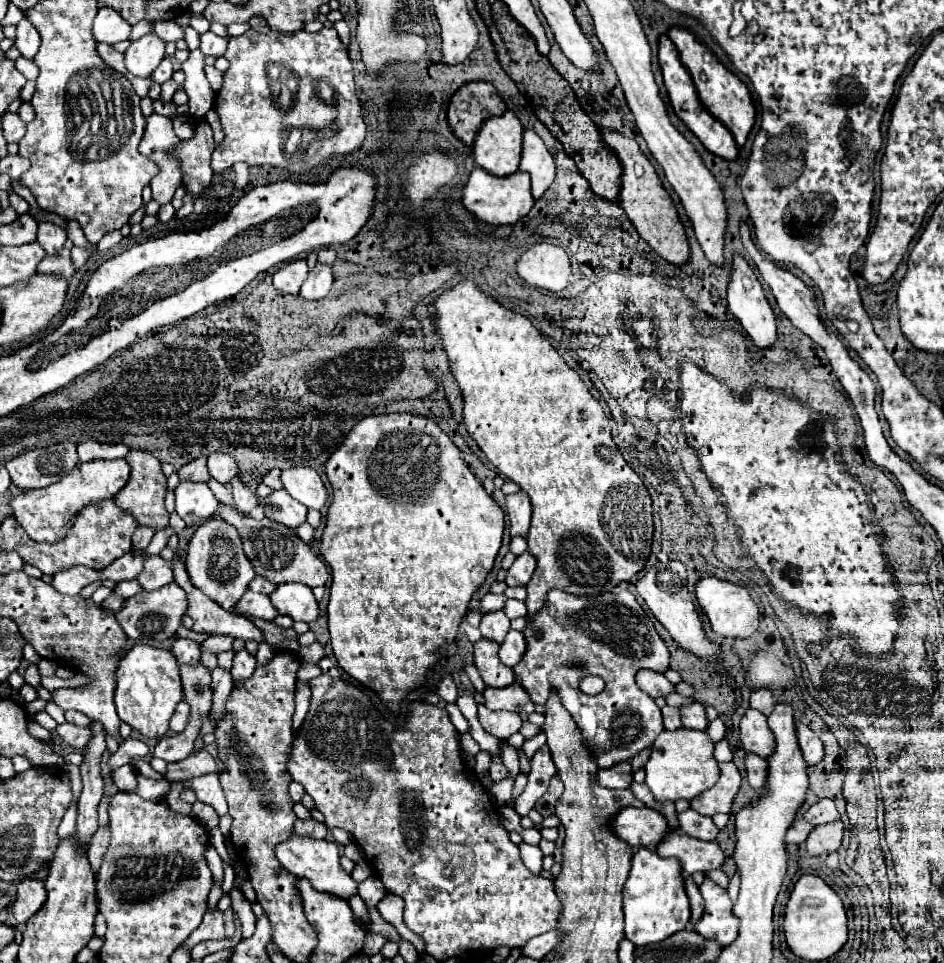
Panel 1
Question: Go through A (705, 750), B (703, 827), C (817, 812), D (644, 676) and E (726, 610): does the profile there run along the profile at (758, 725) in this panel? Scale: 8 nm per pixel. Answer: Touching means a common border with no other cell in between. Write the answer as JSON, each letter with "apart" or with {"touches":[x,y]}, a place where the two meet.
{"A":"apart","B":"apart","C":"apart","D":"apart","E":"apart"}

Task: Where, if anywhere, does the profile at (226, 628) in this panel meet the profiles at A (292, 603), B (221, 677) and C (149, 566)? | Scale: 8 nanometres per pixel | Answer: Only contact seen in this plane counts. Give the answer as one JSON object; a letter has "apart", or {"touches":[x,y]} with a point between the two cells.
{"A":"apart","B":"apart","C":{"touches":[173,570]}}

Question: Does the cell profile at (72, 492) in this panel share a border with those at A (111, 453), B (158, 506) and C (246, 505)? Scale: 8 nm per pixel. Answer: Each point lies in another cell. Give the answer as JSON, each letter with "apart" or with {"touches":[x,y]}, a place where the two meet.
{"A":{"touches":[102,459]},"B":{"touches":[129,475]},"C":"apart"}

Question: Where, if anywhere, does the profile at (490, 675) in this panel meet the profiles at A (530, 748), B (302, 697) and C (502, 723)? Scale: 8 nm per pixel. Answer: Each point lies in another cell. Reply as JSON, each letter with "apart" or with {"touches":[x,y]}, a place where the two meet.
{"A":"apart","B":"apart","C":"apart"}

